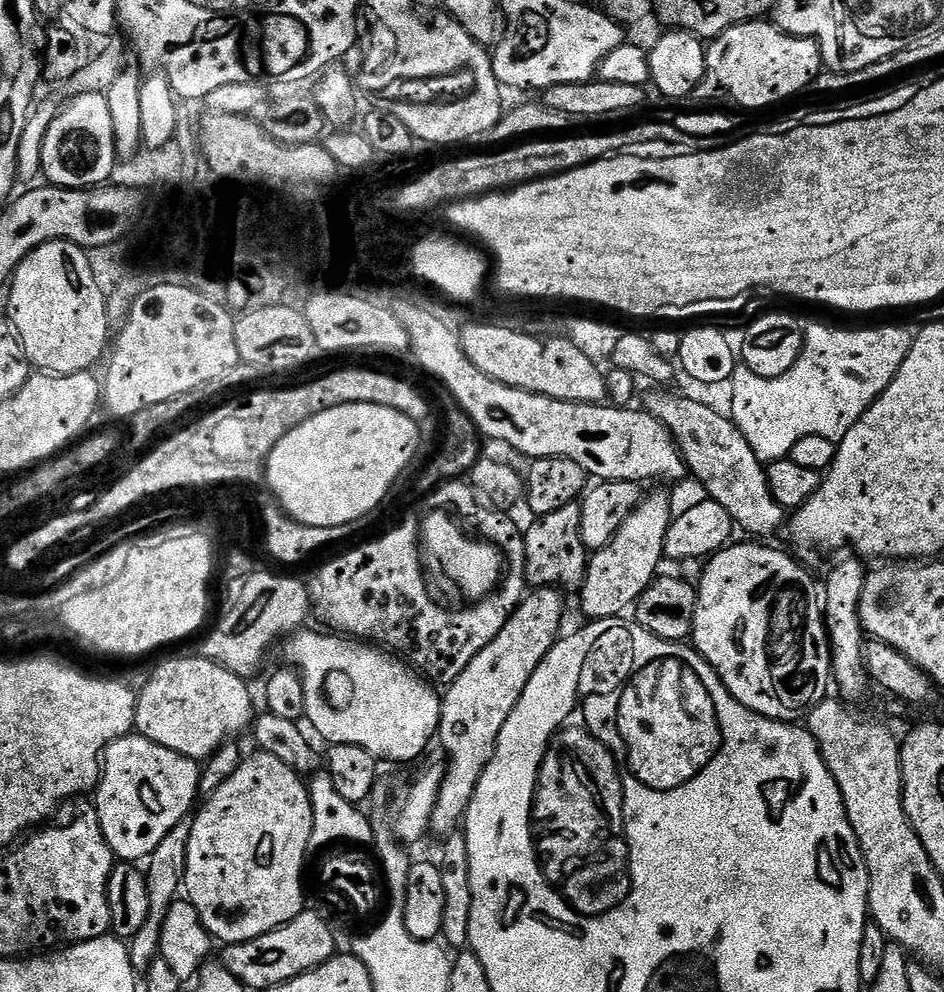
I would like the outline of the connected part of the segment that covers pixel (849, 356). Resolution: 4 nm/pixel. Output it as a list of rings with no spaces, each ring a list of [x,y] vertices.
[[[807,323],[803,350],[786,374],[763,379],[743,364],[736,366],[730,418],[763,464],[787,459],[802,438],[822,437],[840,443],[896,377],[913,339],[913,331],[902,326],[844,330]]]

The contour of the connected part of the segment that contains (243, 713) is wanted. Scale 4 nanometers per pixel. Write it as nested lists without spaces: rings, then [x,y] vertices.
[[[199,654],[168,660],[165,664],[158,665],[156,673],[149,678],[148,685],[139,689],[135,731],[158,746],[166,746],[166,750],[174,750],[197,762],[207,761],[229,738],[236,738],[244,727],[245,731],[253,723],[254,711],[249,685],[245,677],[234,674]]]

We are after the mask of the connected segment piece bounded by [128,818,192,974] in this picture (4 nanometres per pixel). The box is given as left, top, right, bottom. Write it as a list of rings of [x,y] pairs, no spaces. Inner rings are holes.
[[[184,819],[154,846],[151,856],[146,861],[144,881],[150,894],[150,914],[146,914],[146,922],[134,934],[128,944],[128,953],[132,959],[132,968],[137,974],[147,973],[152,961],[160,955],[160,939],[162,938],[162,922],[168,913],[168,907],[181,895],[184,887],[184,870],[186,868],[186,846],[190,842],[191,819]],[[148,867],[148,868],[147,868]]]

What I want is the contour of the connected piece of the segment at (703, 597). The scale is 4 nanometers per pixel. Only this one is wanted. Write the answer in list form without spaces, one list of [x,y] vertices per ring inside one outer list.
[[[737,542],[729,543],[727,546],[720,549],[715,556],[711,557],[703,565],[704,573],[701,574],[700,580],[698,579],[698,587],[696,590],[696,613],[694,614],[694,626],[692,627],[692,635],[690,637],[691,643],[694,645],[697,652],[704,657],[704,661],[709,664],[712,669],[720,676],[720,681],[726,686],[726,690],[730,693],[735,700],[740,703],[742,706],[746,706],[752,712],[756,712],[760,716],[765,716],[771,720],[782,720],[785,722],[800,722],[807,717],[808,713],[812,711],[816,705],[821,704],[823,700],[829,695],[828,684],[830,688],[830,681],[832,680],[832,647],[828,644],[828,629],[824,627],[824,610],[822,607],[822,592],[818,587],[816,588],[816,580],[795,560],[792,556],[787,556],[784,552],[779,552],[776,548],[767,548],[767,543],[764,542],[748,542],[752,544],[736,544]]]

